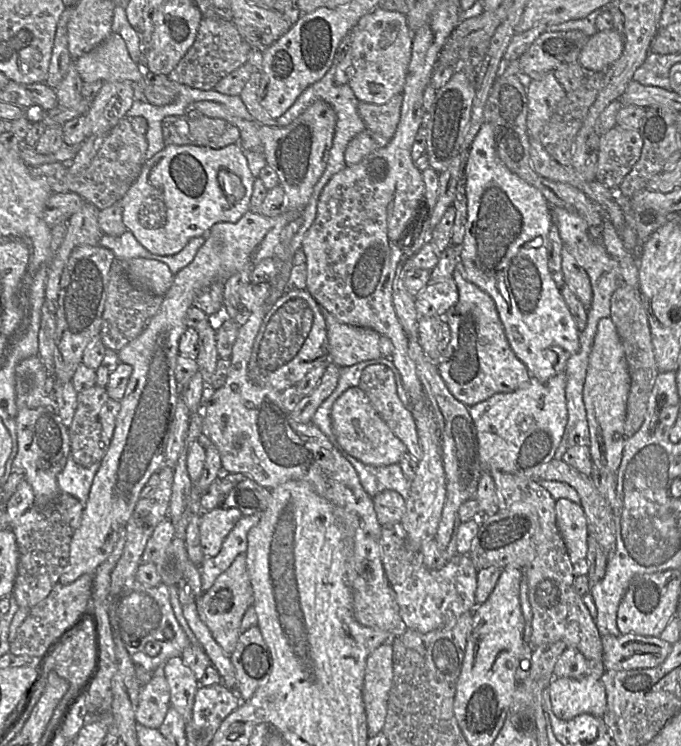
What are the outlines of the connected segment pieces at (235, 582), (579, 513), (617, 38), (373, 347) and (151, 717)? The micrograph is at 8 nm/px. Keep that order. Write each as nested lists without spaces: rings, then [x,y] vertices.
[[[245,553],[238,555],[229,568],[216,578],[212,587],[196,600],[200,619],[209,628],[215,641],[228,654],[236,647],[242,633],[240,626],[243,615],[252,604],[253,590],[247,571]]]
[[[561,498],[555,504],[556,524],[573,564],[588,552],[587,518],[580,504]]]
[[[614,29],[597,32],[588,39],[577,61],[585,69],[606,70],[621,57],[624,44],[621,32]]]
[[[323,311],[323,315],[330,361],[338,367],[352,366],[382,356],[379,347],[381,335],[378,332],[342,323],[327,311]]]
[[[154,674],[152,679],[139,691],[135,711],[136,723],[158,729],[170,706],[168,682],[163,674]]]

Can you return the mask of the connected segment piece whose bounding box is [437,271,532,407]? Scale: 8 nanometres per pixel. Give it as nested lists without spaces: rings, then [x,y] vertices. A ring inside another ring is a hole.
[[[455,271],[452,275],[458,288],[457,303],[442,316],[450,330],[450,341],[446,349],[439,354],[437,367],[449,392],[466,406],[474,406],[493,395],[509,393],[525,386],[532,378],[526,366],[516,357],[505,336],[496,306],[492,298],[473,283]]]

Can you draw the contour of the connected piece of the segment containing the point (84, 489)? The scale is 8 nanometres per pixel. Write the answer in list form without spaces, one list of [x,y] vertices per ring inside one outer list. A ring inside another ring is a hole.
[[[70,455],[65,467],[57,476],[57,484],[60,491],[76,497],[85,504],[99,466],[100,463],[94,463],[89,467],[83,467],[76,463]]]

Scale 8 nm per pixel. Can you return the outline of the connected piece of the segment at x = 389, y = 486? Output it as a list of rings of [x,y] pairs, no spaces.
[[[344,450],[339,451],[353,465],[362,487],[372,498],[384,490],[394,490],[406,498],[410,489],[410,481],[404,475],[399,464],[366,465],[348,455]]]

